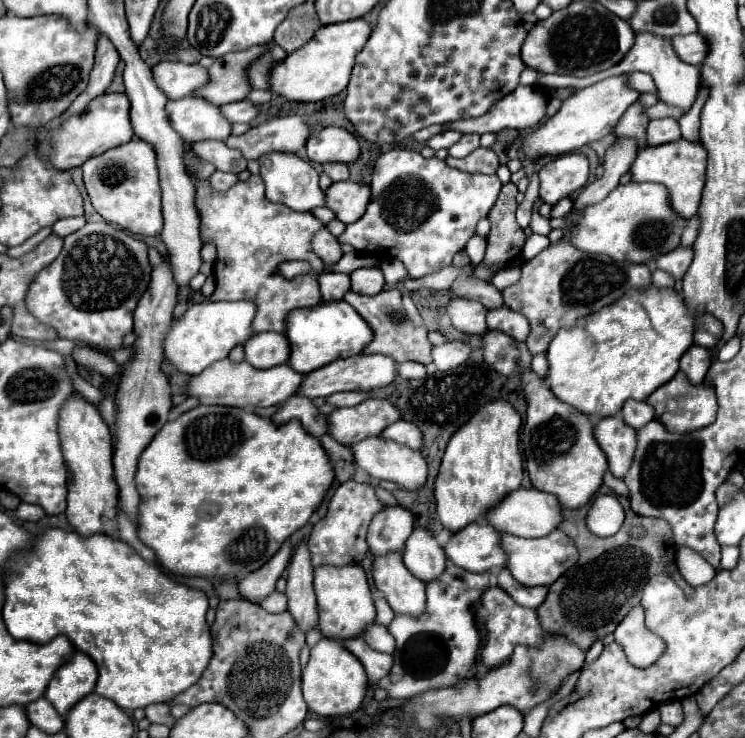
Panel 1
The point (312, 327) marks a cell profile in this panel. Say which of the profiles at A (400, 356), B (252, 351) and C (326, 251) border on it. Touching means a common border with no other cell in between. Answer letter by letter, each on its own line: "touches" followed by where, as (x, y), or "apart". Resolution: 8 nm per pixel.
A: touches (363, 321)
B: touches (288, 346)
C: apart

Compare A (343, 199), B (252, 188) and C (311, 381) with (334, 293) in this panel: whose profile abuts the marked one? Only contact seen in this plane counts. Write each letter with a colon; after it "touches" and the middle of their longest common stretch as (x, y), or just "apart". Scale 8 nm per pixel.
A: apart
B: touches (319, 287)
C: apart

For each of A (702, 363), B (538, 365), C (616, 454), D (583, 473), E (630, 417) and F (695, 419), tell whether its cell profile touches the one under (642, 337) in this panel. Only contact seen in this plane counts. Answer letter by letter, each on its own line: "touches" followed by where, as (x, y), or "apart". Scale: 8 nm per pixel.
A: touches (682, 356)
B: touches (548, 366)
C: touches (608, 416)
D: touches (566, 402)
E: touches (627, 400)
F: touches (664, 383)

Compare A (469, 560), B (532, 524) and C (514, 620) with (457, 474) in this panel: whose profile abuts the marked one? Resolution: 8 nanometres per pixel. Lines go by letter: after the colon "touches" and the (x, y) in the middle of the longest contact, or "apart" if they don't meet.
A: touches (466, 525)
B: touches (499, 500)
C: apart

